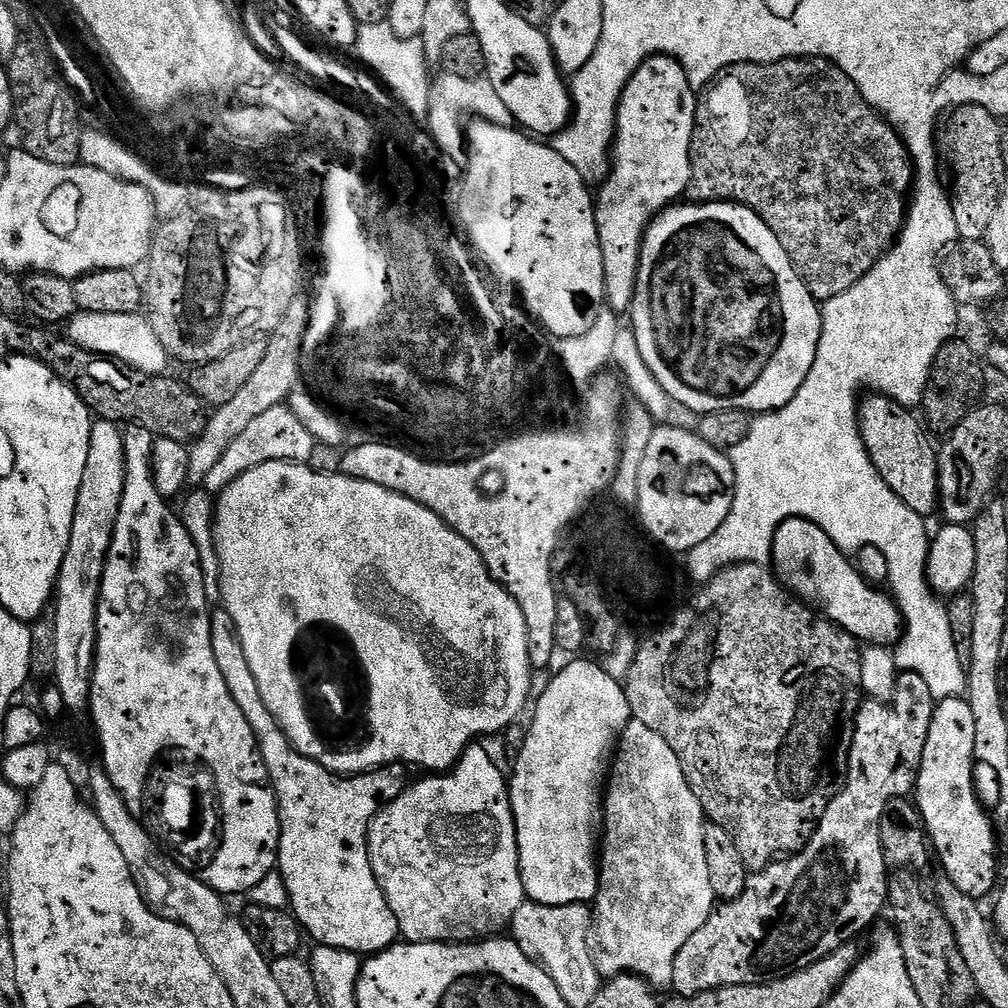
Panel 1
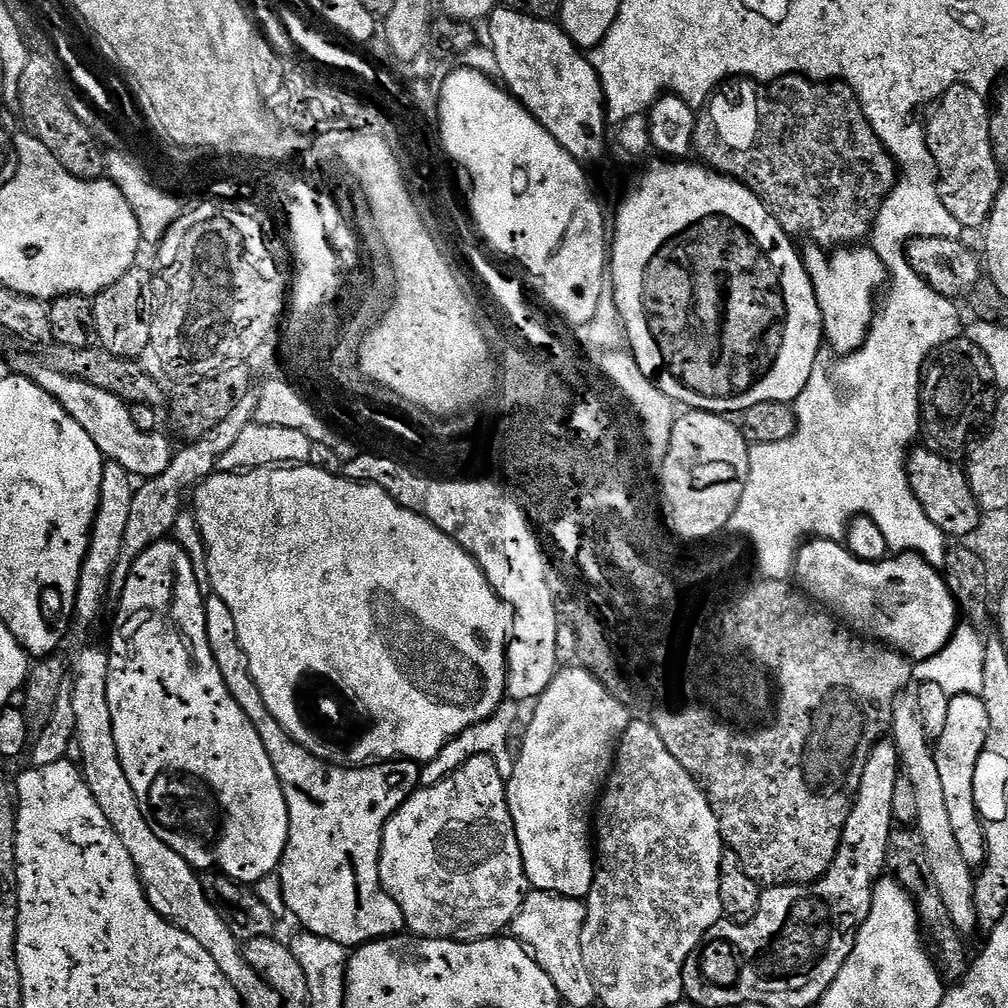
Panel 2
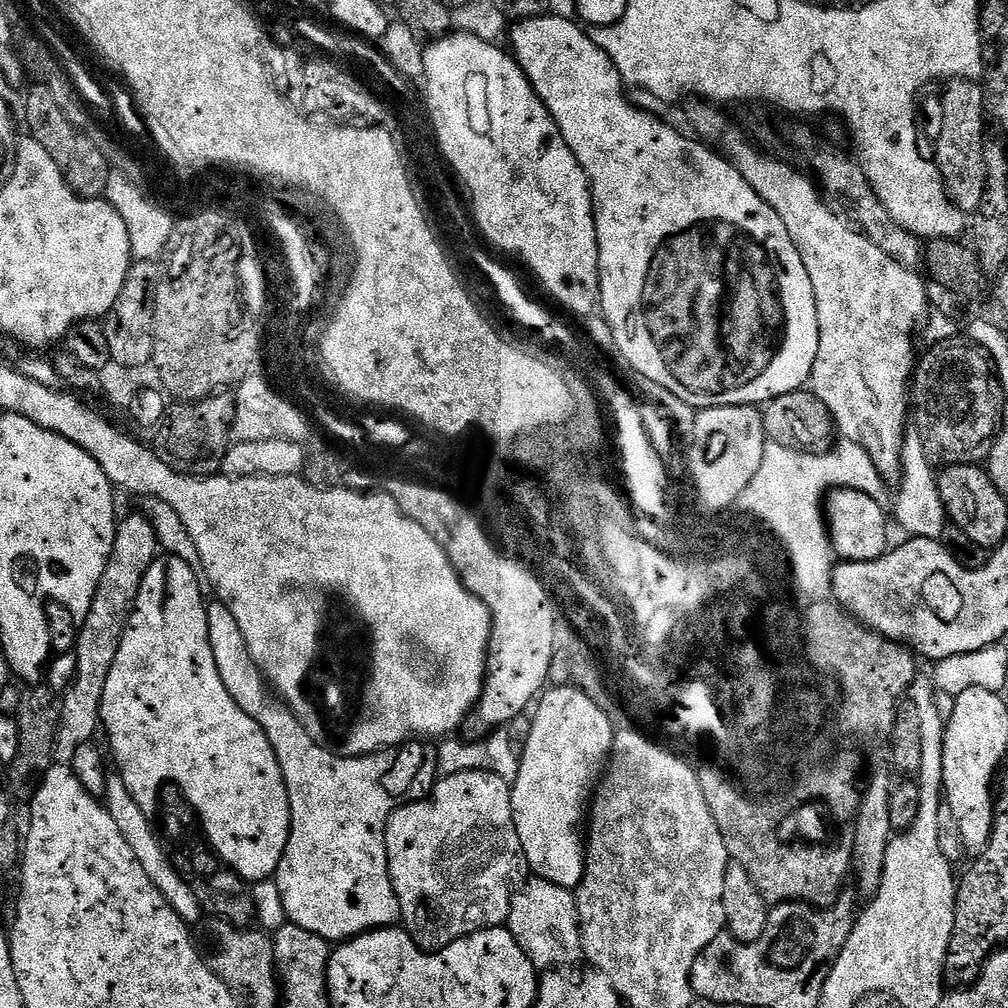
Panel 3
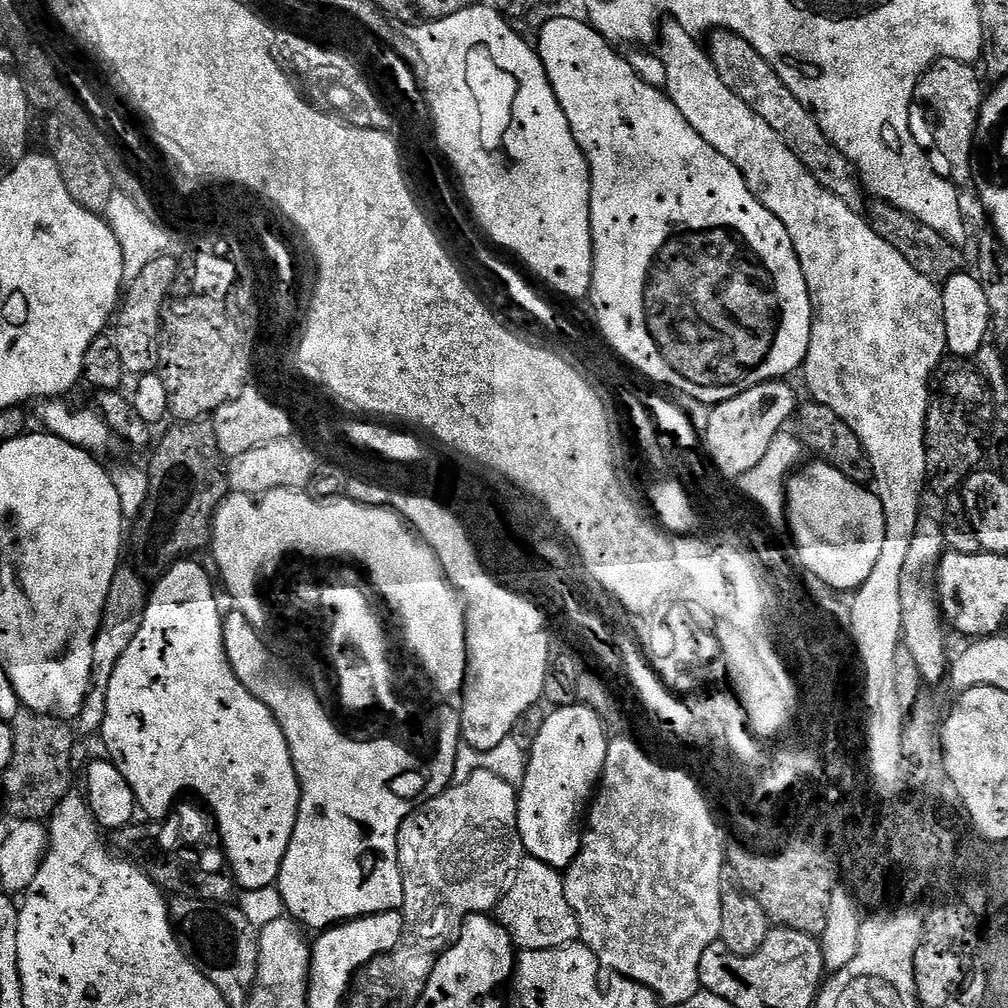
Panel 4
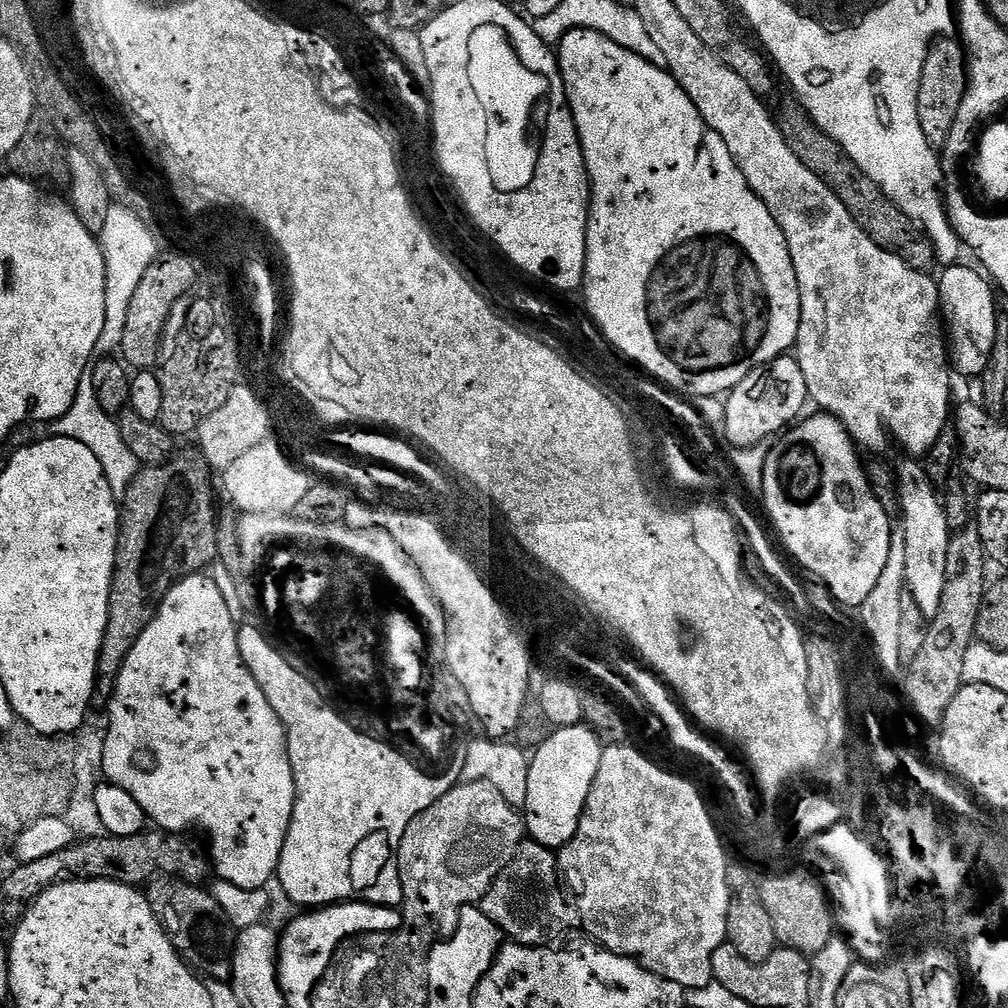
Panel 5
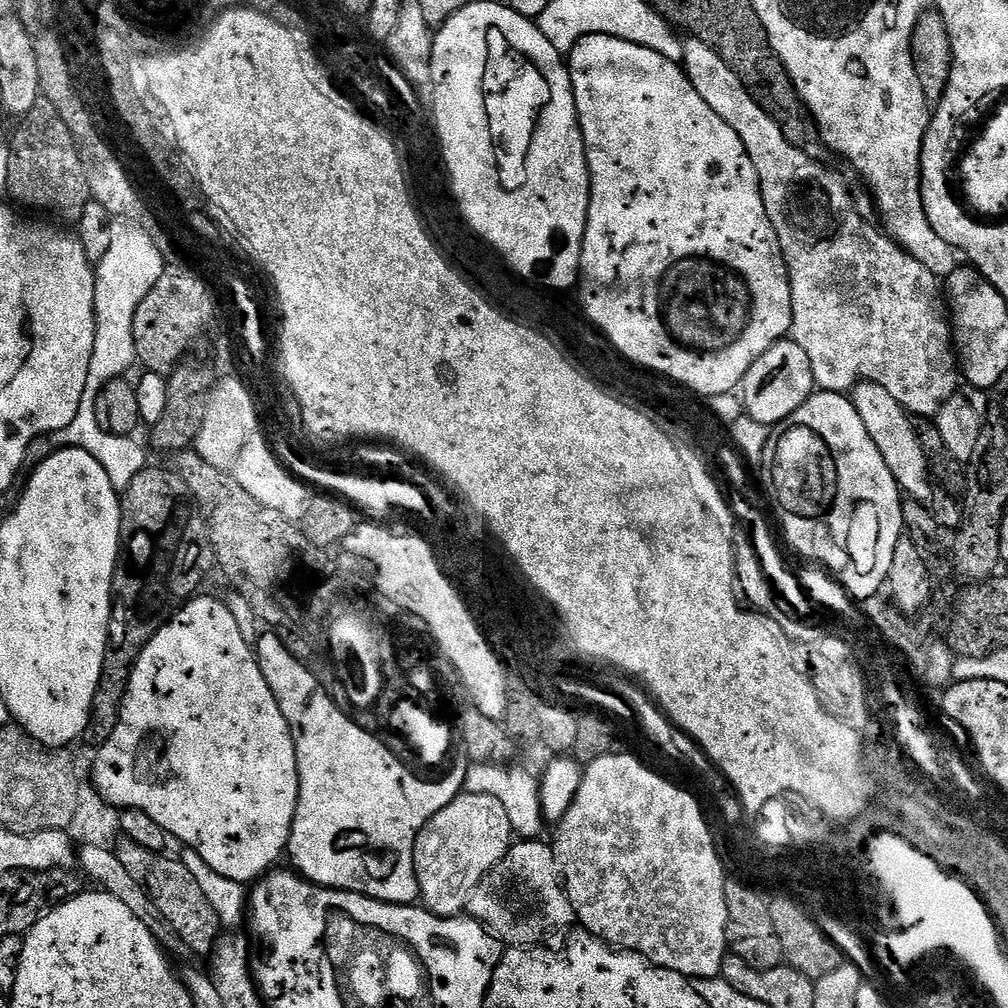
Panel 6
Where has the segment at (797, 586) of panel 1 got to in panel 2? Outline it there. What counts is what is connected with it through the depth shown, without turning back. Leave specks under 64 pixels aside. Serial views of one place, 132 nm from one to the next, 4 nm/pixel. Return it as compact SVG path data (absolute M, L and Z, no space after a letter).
M809 538L801 543L796 553L794 580L817 605L823 606L847 627L904 653L913 662L938 654L951 640L958 627L957 602L943 575L914 552L901 552L891 558L866 562L849 552L839 540Z

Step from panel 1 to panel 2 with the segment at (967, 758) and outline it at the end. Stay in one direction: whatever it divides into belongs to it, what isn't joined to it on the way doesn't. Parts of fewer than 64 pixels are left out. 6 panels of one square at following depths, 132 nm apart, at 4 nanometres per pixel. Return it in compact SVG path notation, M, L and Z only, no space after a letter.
M962 694L949 699L946 727L934 740L938 774L946 797L946 810L950 813L950 822L954 825L954 834L958 838L958 847L962 849L962 858L966 858L966 862L973 866L983 865L988 856L984 826L980 815L976 813L974 802L974 770L978 766L978 758L986 746L989 734L990 714L986 712L984 699L979 695Z

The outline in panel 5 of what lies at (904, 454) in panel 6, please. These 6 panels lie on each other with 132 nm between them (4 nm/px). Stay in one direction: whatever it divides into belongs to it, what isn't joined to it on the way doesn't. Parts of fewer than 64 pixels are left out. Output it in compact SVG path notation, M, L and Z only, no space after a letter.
M904 458L900 469L898 467L895 469L894 475L898 485L898 509L900 508L901 514L904 515L902 535L906 550L906 578L904 579L906 592L912 597L925 618L931 618L938 612L938 602L942 602L942 586L946 583L946 554L950 539L942 496L937 485L933 484L932 479L928 477L927 467L919 459Z

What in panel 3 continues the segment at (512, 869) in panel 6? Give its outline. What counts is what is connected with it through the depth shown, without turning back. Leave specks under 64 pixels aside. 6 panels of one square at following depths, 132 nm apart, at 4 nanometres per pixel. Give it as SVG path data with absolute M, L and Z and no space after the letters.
M532 878L529 884L517 887L508 911L506 927L537 969L568 970L564 968L584 960L575 895L554 882Z

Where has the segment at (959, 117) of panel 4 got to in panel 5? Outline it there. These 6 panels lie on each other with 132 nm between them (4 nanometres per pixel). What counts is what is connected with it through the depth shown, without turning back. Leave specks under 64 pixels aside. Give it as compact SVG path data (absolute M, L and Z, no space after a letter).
M937 38L928 45L926 62L922 66L922 78L918 86L918 98L914 101L914 119L922 126L922 134L932 143L933 148L943 149L950 138L950 130L954 126L954 118L958 118L958 106L962 106L962 98L968 89L968 62L964 45L956 38Z

